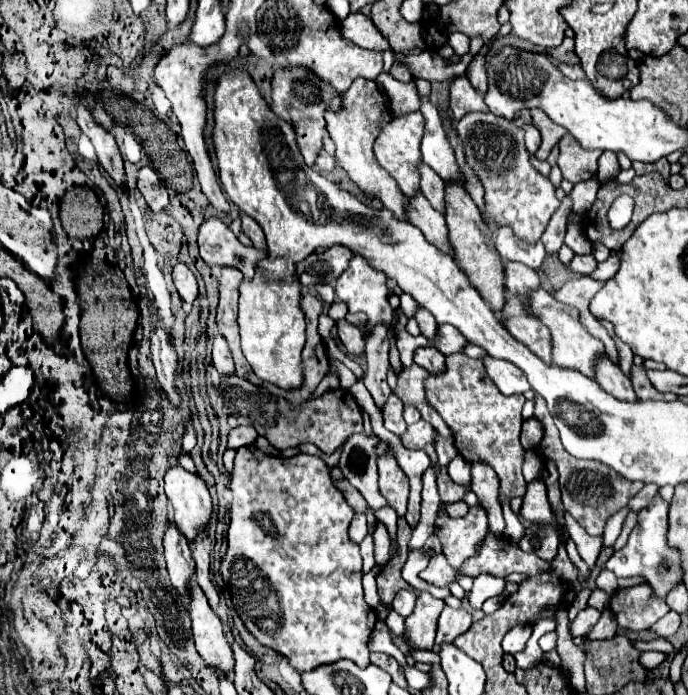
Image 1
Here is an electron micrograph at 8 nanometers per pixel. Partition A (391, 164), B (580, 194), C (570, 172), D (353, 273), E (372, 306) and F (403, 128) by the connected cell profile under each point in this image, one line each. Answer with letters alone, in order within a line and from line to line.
A F
B
C
D E

